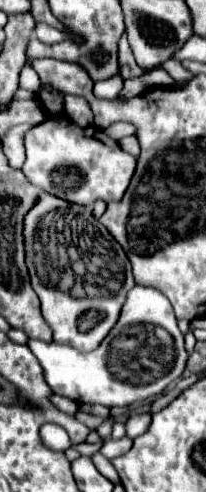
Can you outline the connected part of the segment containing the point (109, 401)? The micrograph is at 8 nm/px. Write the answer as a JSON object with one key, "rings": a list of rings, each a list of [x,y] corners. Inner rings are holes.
{"rings":[[[136,285],[122,307],[118,323],[90,353],[80,353],[74,347],[44,343],[30,339],[30,351],[44,369],[46,383],[56,395],[74,399],[76,403],[100,403],[106,407],[126,407],[162,393],[174,379],[178,379],[186,365],[184,335],[176,325],[170,301],[152,287]],[[110,355],[122,355],[110,359]]]}

